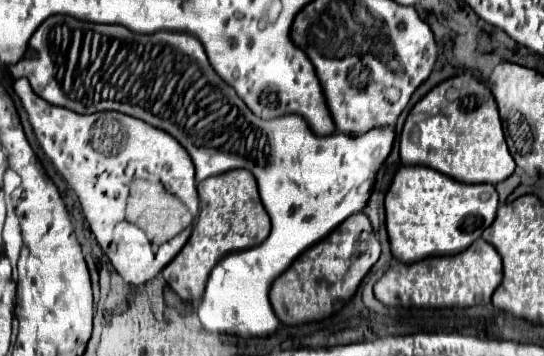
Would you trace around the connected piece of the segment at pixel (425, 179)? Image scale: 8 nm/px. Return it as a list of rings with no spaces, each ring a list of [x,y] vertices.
[[[400,166],[386,192],[386,228],[394,258],[400,262],[416,262],[428,256],[458,254],[466,250],[494,222],[498,210],[498,194],[492,184],[462,184],[426,166]]]

